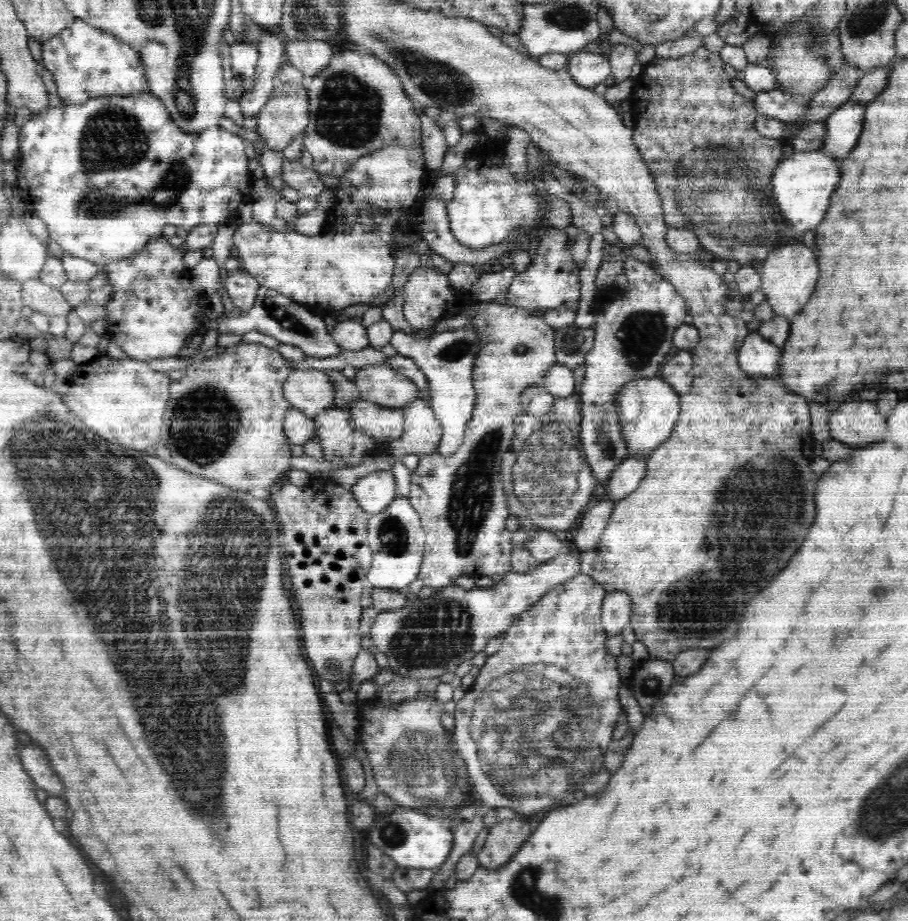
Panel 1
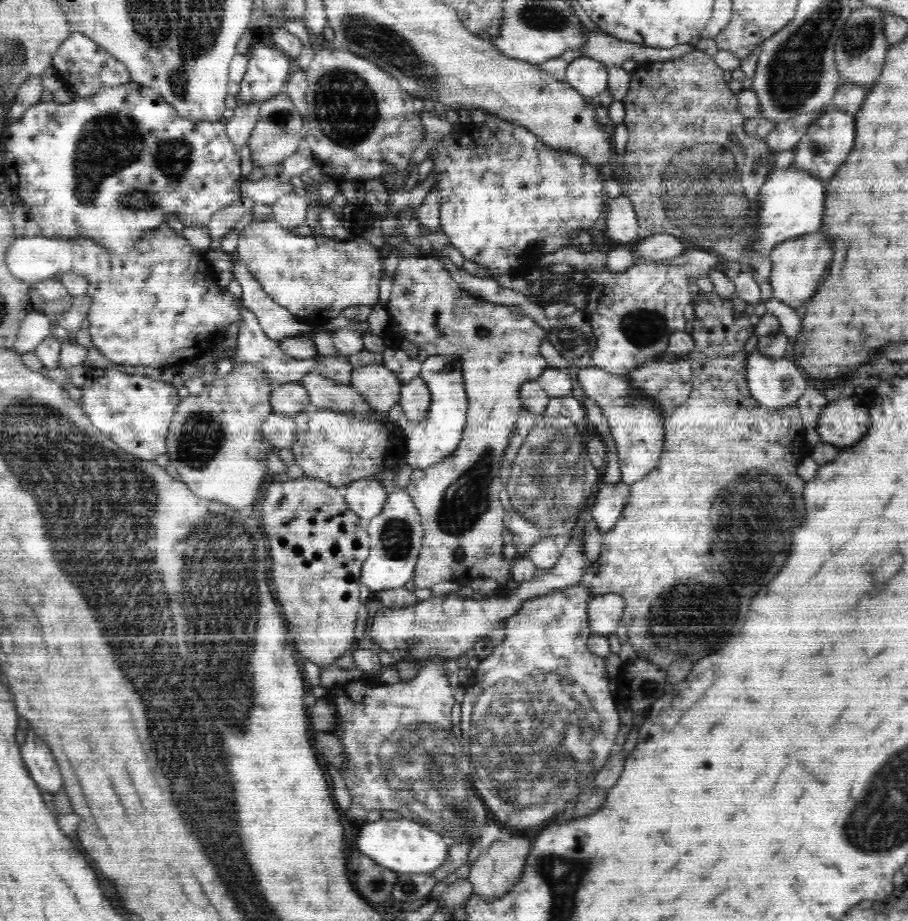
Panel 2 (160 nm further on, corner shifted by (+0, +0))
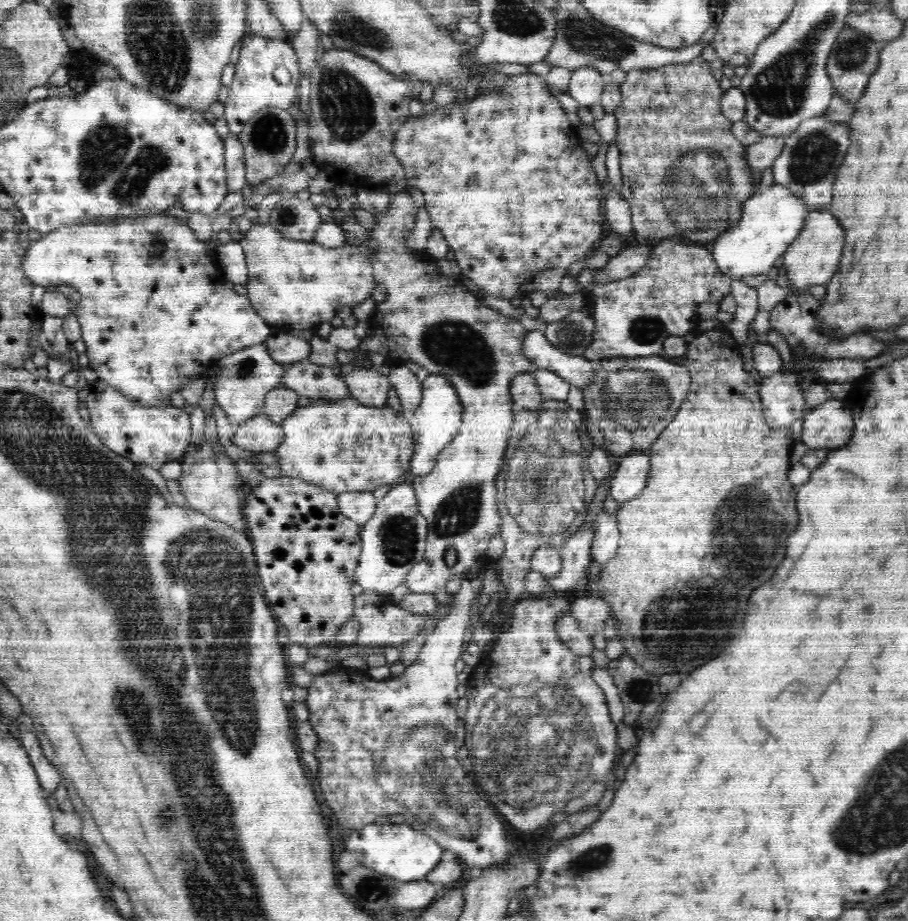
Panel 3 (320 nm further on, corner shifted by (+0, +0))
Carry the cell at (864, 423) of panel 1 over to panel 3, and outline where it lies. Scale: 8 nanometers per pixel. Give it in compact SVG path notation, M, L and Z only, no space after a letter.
M828 399L803 417L801 442L809 450L836 448L850 442L852 430L852 412L844 408L842 400Z

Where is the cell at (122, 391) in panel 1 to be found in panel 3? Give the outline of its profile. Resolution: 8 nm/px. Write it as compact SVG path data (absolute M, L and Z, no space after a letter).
M98 379L90 383L86 401L91 427L102 444L128 460L159 470L166 462L179 461L190 446L192 428L189 414L184 409L174 407L168 398L160 400L158 404L144 405L140 400L126 396L117 387Z

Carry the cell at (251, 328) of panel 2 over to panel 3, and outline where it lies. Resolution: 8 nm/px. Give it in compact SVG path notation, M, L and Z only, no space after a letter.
M260 342L256 346L238 350L226 358L218 361L218 372L215 377L207 375L207 381L214 384L215 403L224 410L230 421L242 425L244 422L262 414L265 405L265 396L278 387L281 381L284 369L288 364L278 364L267 351L265 342Z

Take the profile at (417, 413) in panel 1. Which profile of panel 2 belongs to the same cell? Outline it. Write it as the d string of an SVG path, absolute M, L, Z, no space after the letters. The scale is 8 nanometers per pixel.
M420 377L403 382L399 404L408 419L408 424L424 422L430 403L430 391Z

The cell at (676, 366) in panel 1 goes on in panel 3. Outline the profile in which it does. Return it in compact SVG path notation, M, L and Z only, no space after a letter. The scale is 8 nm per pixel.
M660 355L639 356L636 358L610 358L601 360L592 382L582 387L585 413L603 433L602 448L618 457L630 452L646 452L661 432L675 418L681 404L686 400L693 377L687 366L678 366L674 362L660 358Z

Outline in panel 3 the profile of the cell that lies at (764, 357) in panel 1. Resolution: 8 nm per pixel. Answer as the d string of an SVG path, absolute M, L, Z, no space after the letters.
M792 371L762 376L759 391L763 416L770 428L790 427L805 416L806 401Z

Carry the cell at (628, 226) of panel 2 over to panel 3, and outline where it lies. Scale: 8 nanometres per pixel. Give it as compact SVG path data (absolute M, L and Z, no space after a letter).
M611 193L604 202L604 218L612 228L613 236L631 241L633 234L633 220L629 203L620 194Z

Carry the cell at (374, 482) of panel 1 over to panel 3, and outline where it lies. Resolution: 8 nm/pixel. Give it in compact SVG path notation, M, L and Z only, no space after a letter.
M368 491L344 492L337 495L340 512L360 524L368 522L374 514L377 500Z

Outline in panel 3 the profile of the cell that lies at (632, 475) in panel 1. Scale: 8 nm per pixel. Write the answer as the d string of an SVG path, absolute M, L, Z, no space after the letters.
M600 512L590 524L594 527L594 540L592 542L591 556L594 562L604 565L612 560L618 548L618 534L616 517Z

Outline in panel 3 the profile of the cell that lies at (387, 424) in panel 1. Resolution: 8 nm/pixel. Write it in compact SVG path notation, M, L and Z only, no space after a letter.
M307 358L288 365L278 387L294 390L302 398L312 401L335 401L350 397L349 388L341 375Z

